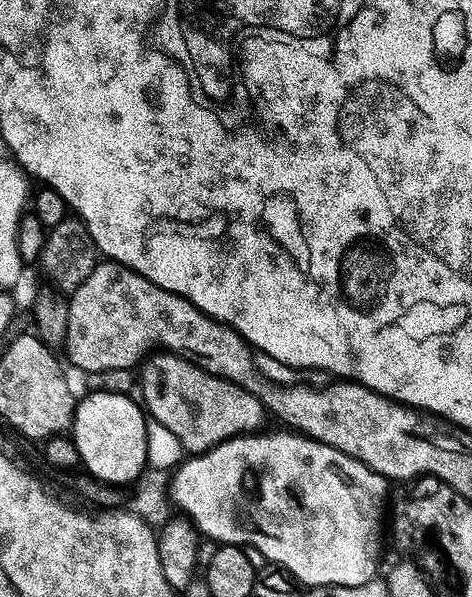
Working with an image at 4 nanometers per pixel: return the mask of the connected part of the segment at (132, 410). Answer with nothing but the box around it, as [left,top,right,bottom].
[71,391,147,484]

